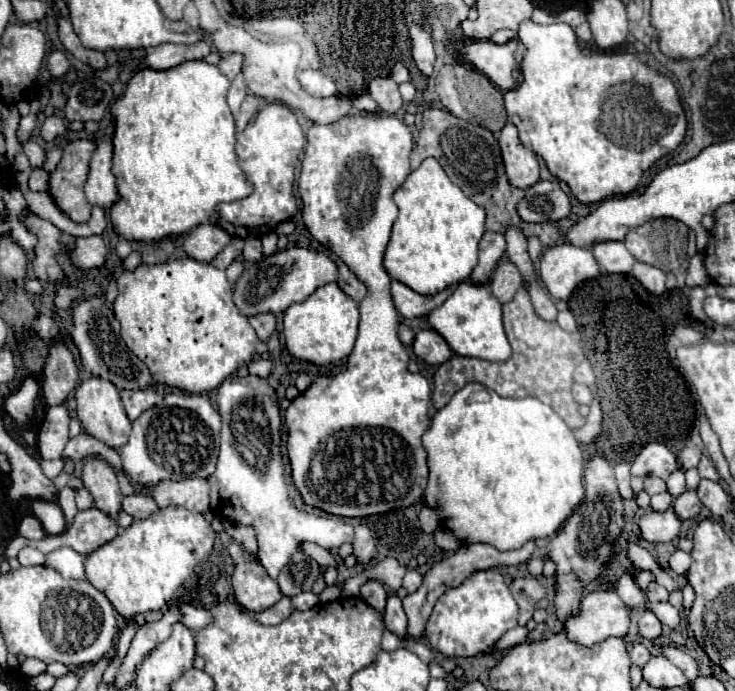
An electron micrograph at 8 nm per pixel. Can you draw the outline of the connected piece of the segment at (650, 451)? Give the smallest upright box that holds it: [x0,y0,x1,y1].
[631,443,677,481]

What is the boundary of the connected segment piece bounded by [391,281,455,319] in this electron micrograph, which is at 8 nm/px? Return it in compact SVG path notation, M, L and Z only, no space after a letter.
M391 281L391 293L393 293L393 303L397 311L401 313L403 319L413 319L413 317L423 317L435 307L439 307L455 287L449 287L437 295L419 295L401 281Z

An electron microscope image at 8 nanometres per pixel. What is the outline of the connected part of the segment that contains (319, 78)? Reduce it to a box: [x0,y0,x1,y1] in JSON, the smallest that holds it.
[299,69,337,97]

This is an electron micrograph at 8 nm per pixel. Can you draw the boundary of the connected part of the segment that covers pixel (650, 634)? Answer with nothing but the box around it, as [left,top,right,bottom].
[637,611,661,639]

